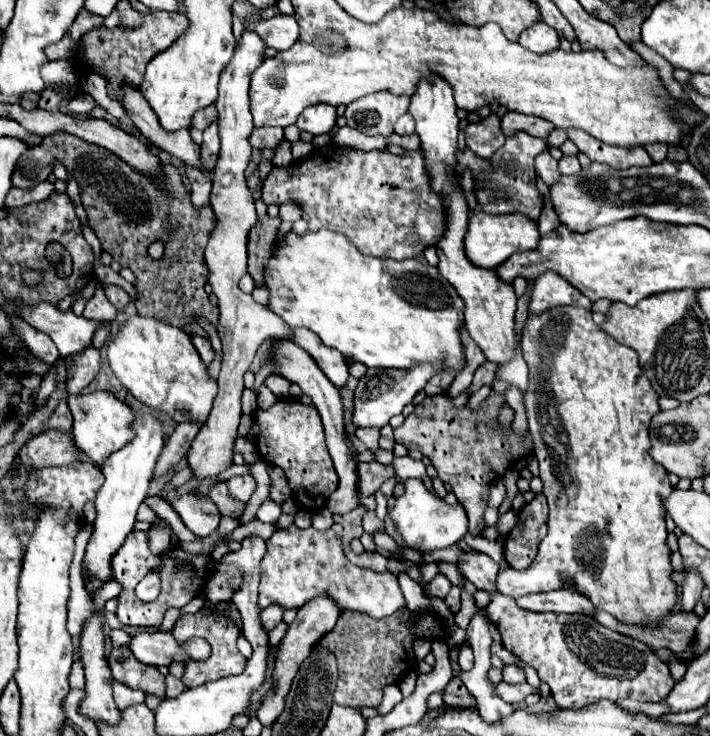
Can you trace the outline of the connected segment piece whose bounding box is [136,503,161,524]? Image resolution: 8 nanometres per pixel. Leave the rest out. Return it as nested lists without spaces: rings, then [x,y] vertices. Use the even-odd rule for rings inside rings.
[[[142,503],[138,509],[136,521],[146,521],[151,524],[158,524],[161,519],[145,503]]]

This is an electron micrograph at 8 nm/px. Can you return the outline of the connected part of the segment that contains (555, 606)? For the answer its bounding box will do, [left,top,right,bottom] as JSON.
[517,590,593,616]

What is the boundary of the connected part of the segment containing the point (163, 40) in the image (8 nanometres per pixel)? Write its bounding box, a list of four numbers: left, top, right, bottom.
[83,12,183,100]

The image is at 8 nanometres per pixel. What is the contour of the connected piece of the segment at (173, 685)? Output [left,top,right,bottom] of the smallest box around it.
[165,674,185,698]

